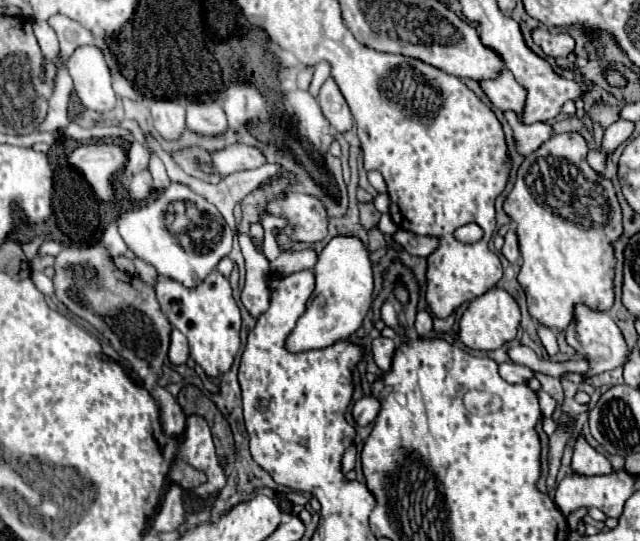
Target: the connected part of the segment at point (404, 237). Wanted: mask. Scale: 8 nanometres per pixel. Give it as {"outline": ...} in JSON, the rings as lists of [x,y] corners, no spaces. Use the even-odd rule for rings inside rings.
{"outline":[[[397,230],[391,238],[393,238],[393,242],[403,246],[413,256],[427,258],[427,254],[431,254],[431,250],[435,250],[435,238],[431,238],[431,236],[419,236],[419,234],[411,234],[405,230]]]}

